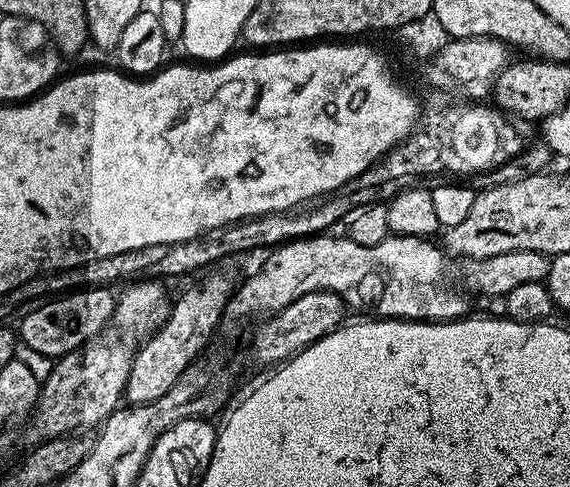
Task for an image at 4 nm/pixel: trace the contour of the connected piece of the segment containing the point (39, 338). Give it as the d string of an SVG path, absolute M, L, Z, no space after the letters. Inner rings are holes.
M98 285L52 298L40 310L34 310L32 314L20 318L19 327L17 326L18 338L38 353L50 357L67 355L70 351L76 351L83 344L91 342L104 330L103 326L112 322L116 296L114 290L111 292L106 286Z

